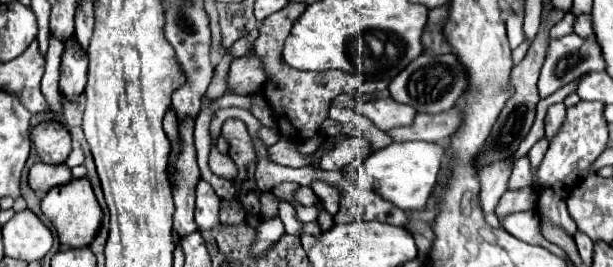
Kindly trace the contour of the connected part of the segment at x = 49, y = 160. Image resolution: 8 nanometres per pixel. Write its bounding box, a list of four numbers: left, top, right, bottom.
[31,120,71,164]

